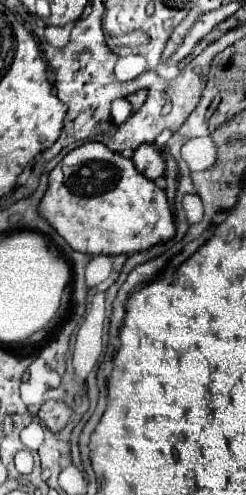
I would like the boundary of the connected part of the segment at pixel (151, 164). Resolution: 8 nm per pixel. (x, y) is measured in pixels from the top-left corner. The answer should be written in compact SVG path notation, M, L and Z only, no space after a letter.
M142 144L136 152L134 152L134 164L136 168L148 176L150 180L156 180L164 174L164 168L166 168L166 162L162 158L162 154L152 146L152 144Z

